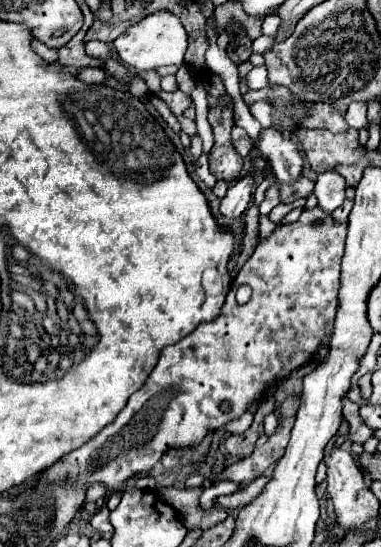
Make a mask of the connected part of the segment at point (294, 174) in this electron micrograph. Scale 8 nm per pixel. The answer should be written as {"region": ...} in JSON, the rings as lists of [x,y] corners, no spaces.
{"region":[[[264,129],[260,137],[260,155],[272,165],[278,183],[294,183],[302,175],[302,157],[294,141],[286,141],[280,131]]]}

